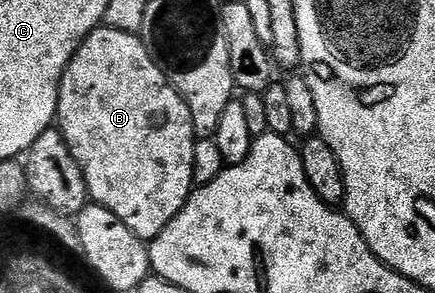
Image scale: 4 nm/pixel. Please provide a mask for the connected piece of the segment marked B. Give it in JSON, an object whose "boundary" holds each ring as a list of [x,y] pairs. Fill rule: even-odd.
{"boundary":[[[107,25],[95,27],[62,76],[56,116],[57,122],[62,122],[62,136],[84,173],[89,198],[97,206],[107,207],[143,241],[153,241],[181,213],[196,187],[194,114],[168,78],[155,52],[151,48],[150,51],[137,34]]]}

